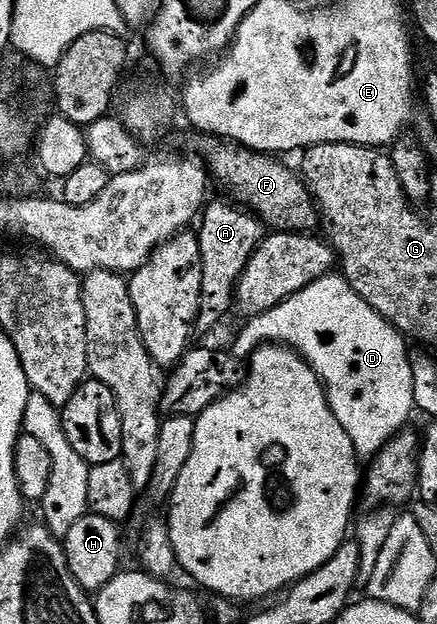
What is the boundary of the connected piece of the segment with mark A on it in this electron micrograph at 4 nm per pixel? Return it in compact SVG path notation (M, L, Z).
M227 200L214 201L203 210L198 221L202 255L202 291L200 292L200 310L194 326L197 334L210 332L228 312L230 314L233 312L236 284L240 281L246 263L250 263L254 251L266 236L265 226L251 212Z

